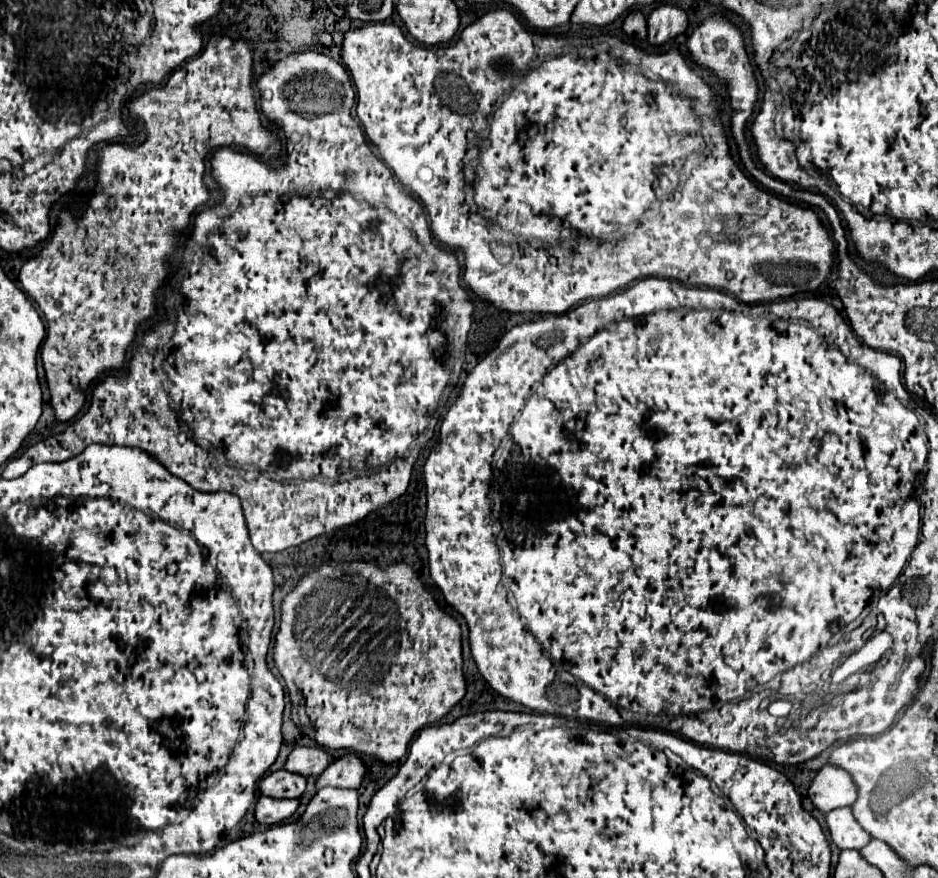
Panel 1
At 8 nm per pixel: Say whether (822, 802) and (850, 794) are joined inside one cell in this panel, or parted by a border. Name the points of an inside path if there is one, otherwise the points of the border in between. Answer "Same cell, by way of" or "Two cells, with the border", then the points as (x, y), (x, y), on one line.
Same cell, by way of (836, 795)

